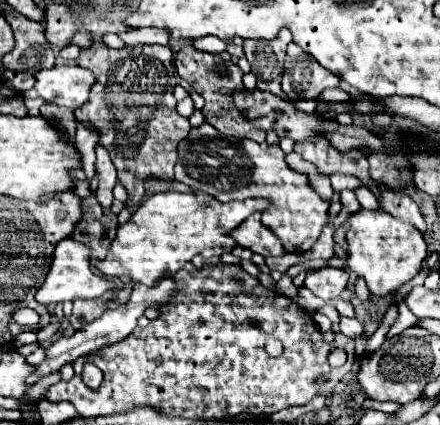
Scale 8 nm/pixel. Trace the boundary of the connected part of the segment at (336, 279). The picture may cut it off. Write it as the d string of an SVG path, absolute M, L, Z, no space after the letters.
M325 267L315 273L309 273L305 279L305 287L315 295L321 297L323 301L331 301L339 297L339 293L347 287L347 271L335 269L335 267Z

